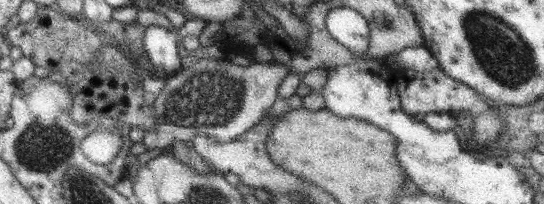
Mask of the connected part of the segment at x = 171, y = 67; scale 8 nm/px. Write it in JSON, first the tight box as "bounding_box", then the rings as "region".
{"bounding_box":[143,25,181,75],"region":[[[148,25],[145,27],[145,31],[143,31],[143,49],[147,52],[147,56],[149,56],[151,66],[156,71],[162,72],[162,74],[170,75],[181,69],[181,56],[177,52],[181,39],[177,42],[177,36],[173,34],[173,31],[176,31],[176,29],[174,27],[166,29],[156,25]]]}

